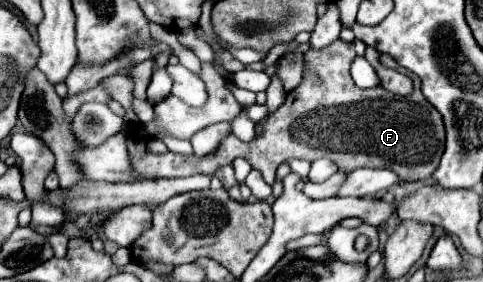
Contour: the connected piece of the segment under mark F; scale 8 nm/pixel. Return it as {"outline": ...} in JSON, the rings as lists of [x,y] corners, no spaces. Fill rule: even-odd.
{"outline":[[[336,40],[322,50],[306,52],[306,68],[314,66],[316,76],[308,70],[304,72],[304,82],[286,94],[286,102],[262,122],[262,134],[252,142],[242,142],[234,134],[228,134],[214,154],[184,156],[176,152],[154,154],[148,150],[144,138],[128,136],[126,150],[132,170],[146,180],[182,178],[194,174],[212,176],[216,168],[230,164],[236,158],[244,158],[254,170],[262,172],[268,184],[274,184],[276,168],[290,158],[302,158],[308,162],[330,158],[340,170],[346,172],[356,168],[388,168],[398,172],[398,176],[406,182],[428,180],[444,154],[446,132],[440,112],[422,96],[418,76],[412,76],[414,92],[410,96],[398,96],[396,100],[396,94],[382,86],[368,90],[358,88],[350,76],[352,60],[354,46],[342,40]]]}

